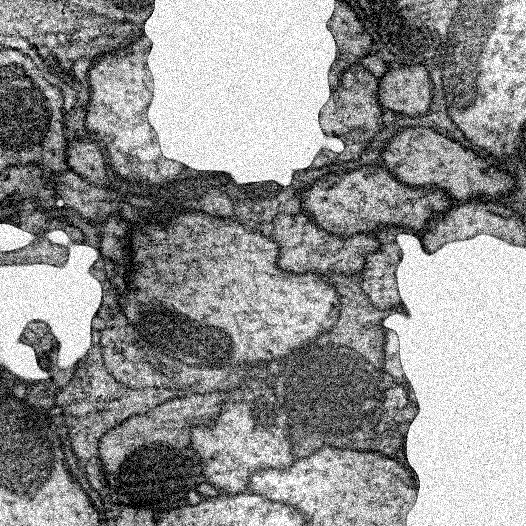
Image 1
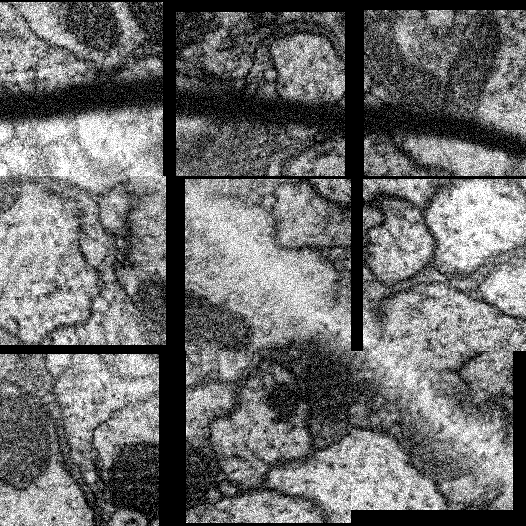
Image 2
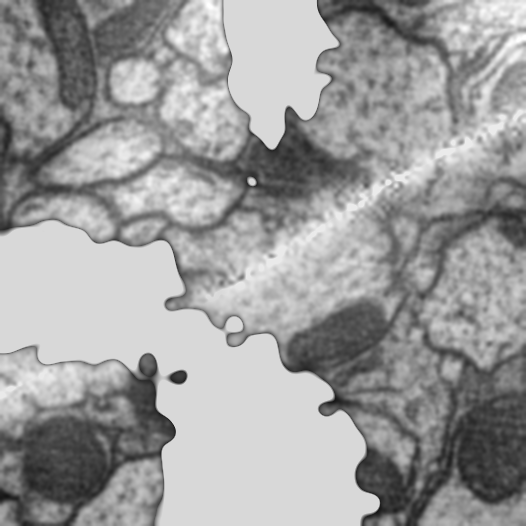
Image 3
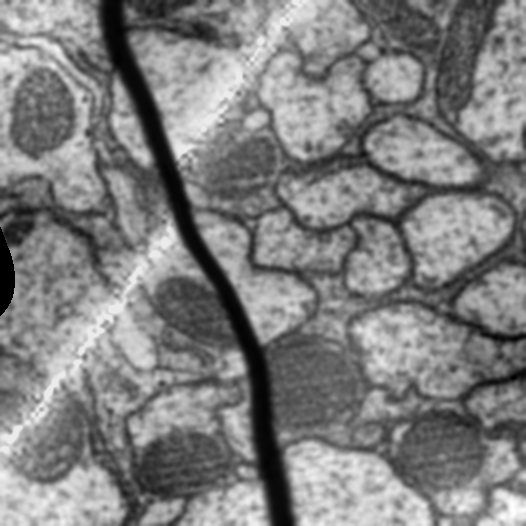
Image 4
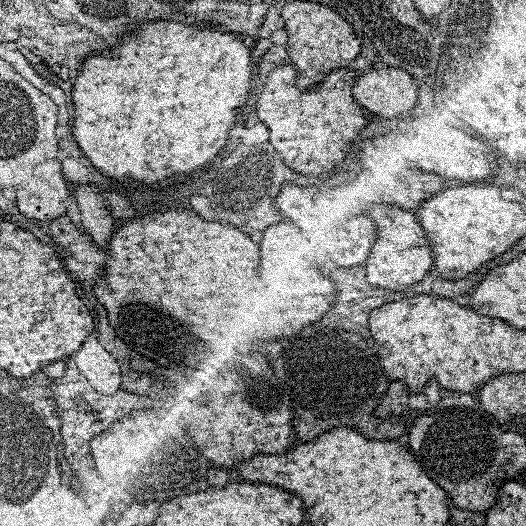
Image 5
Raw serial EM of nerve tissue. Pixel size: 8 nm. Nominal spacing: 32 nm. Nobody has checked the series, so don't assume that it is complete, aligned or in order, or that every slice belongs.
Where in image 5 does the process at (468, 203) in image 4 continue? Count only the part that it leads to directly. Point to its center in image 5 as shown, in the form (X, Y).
(467, 226)

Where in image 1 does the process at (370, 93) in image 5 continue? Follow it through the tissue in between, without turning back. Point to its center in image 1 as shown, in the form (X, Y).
(407, 90)

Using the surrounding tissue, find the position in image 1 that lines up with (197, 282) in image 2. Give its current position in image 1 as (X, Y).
(175, 297)

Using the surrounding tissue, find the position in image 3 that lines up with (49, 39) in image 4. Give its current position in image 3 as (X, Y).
(514, 34)

